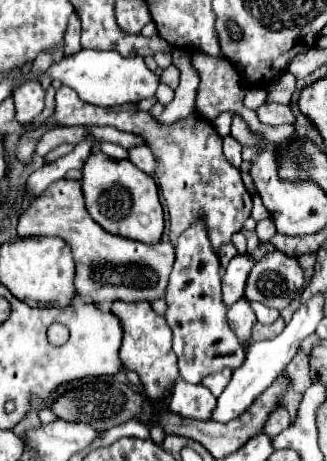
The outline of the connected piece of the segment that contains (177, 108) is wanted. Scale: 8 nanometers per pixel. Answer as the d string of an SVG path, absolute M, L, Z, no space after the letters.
M173 49L173 65L181 71L181 83L175 89L175 99L157 117L157 123L161 123L161 125L177 123L195 111L199 73L193 69L189 57L181 49Z

